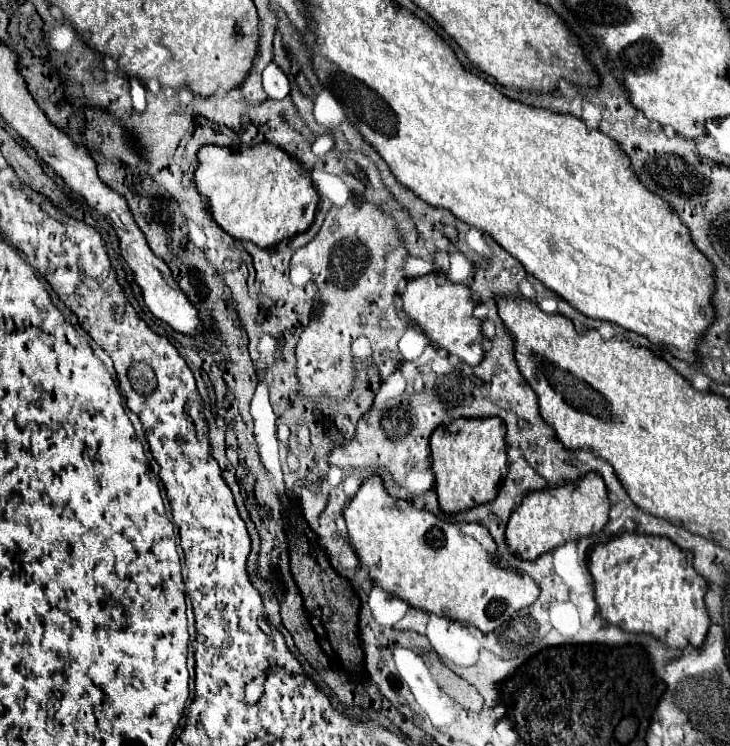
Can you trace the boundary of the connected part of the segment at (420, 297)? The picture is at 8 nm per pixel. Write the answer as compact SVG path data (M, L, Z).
M428 273L406 283L406 289L400 291L402 311L414 321L422 333L430 339L436 349L444 349L448 355L458 357L468 365L478 365L482 361L482 321L472 317L474 303L470 299L470 289L462 283L450 283L442 273Z

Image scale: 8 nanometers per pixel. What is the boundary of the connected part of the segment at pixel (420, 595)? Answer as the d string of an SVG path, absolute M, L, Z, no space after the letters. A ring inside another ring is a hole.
M376 475L360 485L358 493L344 509L344 519L348 525L346 539L358 553L360 563L368 569L370 579L392 597L406 601L410 607L444 615L452 621L474 625L482 633L490 633L506 619L510 619L514 611L532 605L540 593L538 585L528 579L528 575L504 569L494 563L496 543L486 527L478 523L446 523L426 509L416 509L408 501L392 499L386 495L382 481Z

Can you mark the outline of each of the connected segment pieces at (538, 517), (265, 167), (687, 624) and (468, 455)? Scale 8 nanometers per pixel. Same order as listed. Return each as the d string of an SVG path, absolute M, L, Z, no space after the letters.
M590 473L576 483L568 483L556 489L542 489L536 493L528 493L518 509L510 515L506 527L506 543L508 549L526 561L534 561L540 555L554 551L556 547L578 541L582 537L598 535L608 523L608 493L600 475Z
M268 143L256 147L202 147L198 151L198 163L194 171L196 189L206 205L208 215L222 227L224 233L232 235L238 241L252 241L260 249L272 249L284 239L292 239L298 233L308 231L314 221L314 213L318 207L318 193L312 187L308 175L302 175L302 165L288 157L280 147L272 147Z
M630 533L624 537L626 543L614 541L606 545L596 545L590 555L590 573L594 577L594 601L600 609L600 617L604 617L610 625L620 627L626 633L650 633L656 635L670 649L686 649L688 645L700 647L706 639L710 617L704 607L704 591L706 583L700 575L696 575L692 567L692 555L678 549L666 537L650 537L640 533Z
M498 417L488 419L456 419L446 427L436 427L430 437L434 491L440 509L448 515L468 511L480 503L490 503L498 495L500 481L508 473L504 433L506 427Z

